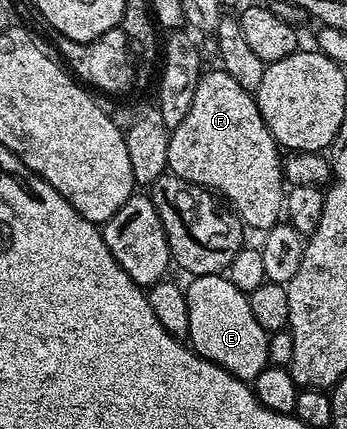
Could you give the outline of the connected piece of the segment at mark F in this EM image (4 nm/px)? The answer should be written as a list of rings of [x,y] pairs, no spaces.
[[[204,71],[197,82],[197,94],[193,94],[193,106],[189,106],[189,114],[185,114],[178,126],[170,129],[167,167],[174,175],[190,184],[214,190],[220,197],[228,196],[231,199],[230,207],[248,229],[266,230],[274,228],[284,215],[283,160],[279,156],[280,145],[275,143],[273,134],[263,120],[258,99],[252,93],[250,96],[247,90],[230,72]]]

